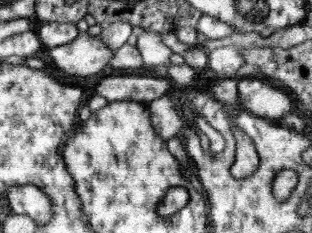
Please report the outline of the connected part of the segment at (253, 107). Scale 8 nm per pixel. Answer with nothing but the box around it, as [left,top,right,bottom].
[237,77,293,120]

